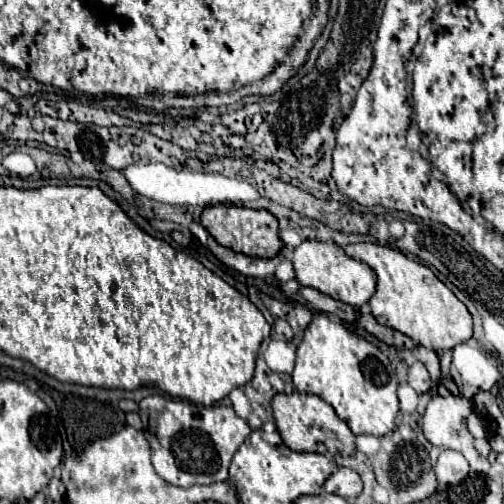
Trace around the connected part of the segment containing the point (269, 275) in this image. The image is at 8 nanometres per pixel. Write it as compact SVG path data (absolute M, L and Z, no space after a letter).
M209 237L207 247L213 251L213 255L225 263L229 269L235 269L243 275L251 275L251 277L259 277L259 279L273 279L275 277L275 267L279 263L283 263L287 259L287 245L283 245L283 249L273 257L273 259L261 259L261 257L249 257L243 253L235 253L233 249L227 249L223 245L219 245L213 237Z

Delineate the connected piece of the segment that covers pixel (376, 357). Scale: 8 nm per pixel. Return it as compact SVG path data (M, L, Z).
M317 313L309 327L305 329L305 337L297 349L297 363L293 371L293 383L301 393L311 393L333 405L339 419L347 423L353 435L389 435L395 429L395 417L399 413L399 399L397 399L397 377L395 369L391 367L385 353L381 353L373 343L365 337L349 331L339 319L329 317L325 313Z

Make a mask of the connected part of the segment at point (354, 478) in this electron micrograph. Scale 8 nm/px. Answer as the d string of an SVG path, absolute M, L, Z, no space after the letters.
M339 467L325 483L325 491L327 493L335 493L341 497L357 497L363 489L363 481L357 475L357 471L349 469L349 467Z

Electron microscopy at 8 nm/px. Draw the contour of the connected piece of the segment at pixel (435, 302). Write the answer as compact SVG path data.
M377 243L347 245L345 253L357 261L367 263L377 275L377 291L369 299L369 305L373 317L379 323L391 325L393 329L411 337L415 343L433 351L453 349L457 343L471 339L473 335L471 313L451 293L451 289L437 279L437 275L429 267L407 259L403 253L391 247Z

